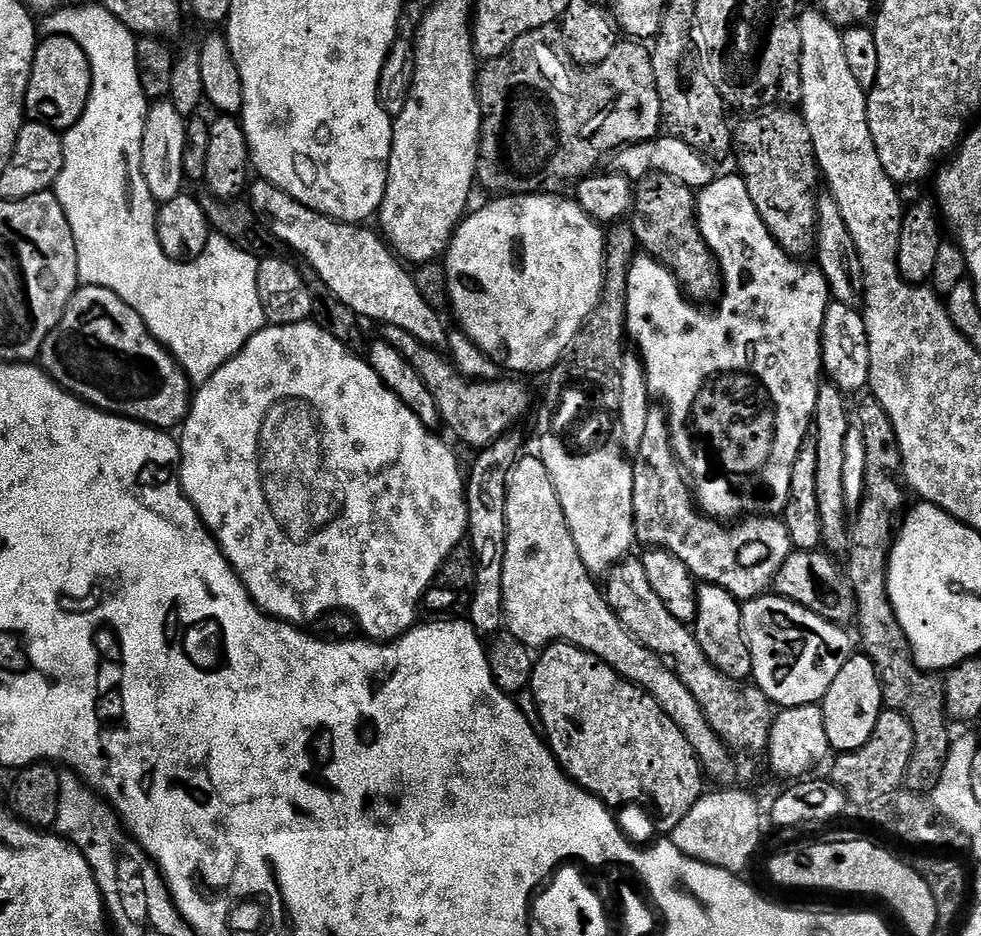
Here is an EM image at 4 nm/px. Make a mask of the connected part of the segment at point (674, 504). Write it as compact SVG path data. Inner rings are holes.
M653 407L642 444L634 456L634 526L637 541L649 549L661 548L690 570L697 581L722 586L735 600L747 602L765 595L775 585L782 562L794 551L783 519L750 516L729 526L705 516L672 448L665 409Z

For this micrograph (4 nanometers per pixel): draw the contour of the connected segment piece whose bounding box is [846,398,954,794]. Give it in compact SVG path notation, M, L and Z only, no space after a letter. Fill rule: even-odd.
M867 398L860 405L855 405L854 408L854 424L855 427L859 428L862 434L862 446L866 446L866 478L864 479L864 498L860 501L858 507L854 512L854 519L850 524L850 535L848 538L848 551L846 553L846 559L848 559L848 564L846 563L846 575L848 581L852 584L852 589L856 595L856 618L855 623L860 624L860 640L858 636L858 644L862 647L863 655L870 658L870 662L874 662L876 667L876 673L880 679L880 687L884 690L884 703L887 705L891 711L901 712L905 718L910 722L910 726L914 730L914 750L910 754L910 766L906 770L904 775L904 784L906 785L907 791L918 792L921 794L931 794L934 791L935 786L938 785L938 778L942 775L942 770L945 769L945 763L947 758L947 752L950 750L950 746L954 739L953 733L948 733L948 724L950 725L950 717L948 711L944 708L944 682L939 675L924 672L912 661L912 651L910 650L910 642L906 638L906 634L902 630L902 626L898 622L898 618L894 612L894 606L890 598L888 597L888 555L892 553L892 542L898 531L898 517L905 511L906 503L904 504L904 492L906 493L905 485L902 483L902 454L900 453L900 447L898 446L898 438L894 434L894 422L890 422L890 414L886 414L886 410L883 406L879 404L874 398Z

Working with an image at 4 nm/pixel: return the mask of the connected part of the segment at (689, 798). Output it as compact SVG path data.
M567 642L547 645L533 663L531 692L536 699L536 712L540 715L539 727L548 747L556 755L556 761L579 788L585 788L602 803L649 801L652 819L660 824L658 832L674 831L706 792L706 777L700 759L694 754L690 742L686 742L682 730L674 726L649 692L619 676L593 652Z

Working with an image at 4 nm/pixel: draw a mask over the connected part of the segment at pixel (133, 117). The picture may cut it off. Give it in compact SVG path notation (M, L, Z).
M99 2L84 4L81 8L61 6L56 9L54 14L49 15L47 20L47 31L49 33L60 33L66 38L74 38L74 42L78 42L78 46L82 46L92 71L92 89L90 90L90 98L86 102L86 110L82 114L82 118L78 118L78 122L74 127L67 129L63 133L64 161L62 162L62 170L58 174L54 185L58 202L62 202L62 210L66 210L66 218L70 222L70 230L74 234L74 246L78 250L80 284L90 288L105 288L114 294L118 294L118 298L122 298L122 302L126 302L126 306L130 306L143 318L144 325L150 330L152 337L173 356L176 360L176 365L188 376L188 383L193 386L205 384L210 378L214 378L216 371L227 360L234 358L244 349L246 342L256 331L265 327L266 321L264 319L264 311L262 310L262 298L258 298L258 266L260 265L260 260L257 257L252 257L247 252L247 247L231 244L227 236L219 234L213 234L208 239L206 250L193 263L180 264L178 261L170 259L164 253L156 233L158 201L150 194L150 186L146 186L146 178L142 174L142 134L144 133L144 123L148 117L150 101L145 96L142 86L138 82L138 66L136 65L137 37L125 24L118 22L118 18L114 18L114 14L110 14L110 10L103 8Z

